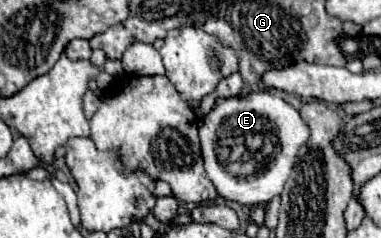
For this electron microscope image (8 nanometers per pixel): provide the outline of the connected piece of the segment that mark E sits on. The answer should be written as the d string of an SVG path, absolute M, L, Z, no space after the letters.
M252 92L246 96L220 98L212 112L200 124L200 146L206 168L206 178L214 184L224 200L238 202L240 206L264 206L284 188L284 182L294 166L298 148L308 140L308 126L302 122L298 110L272 92Z

